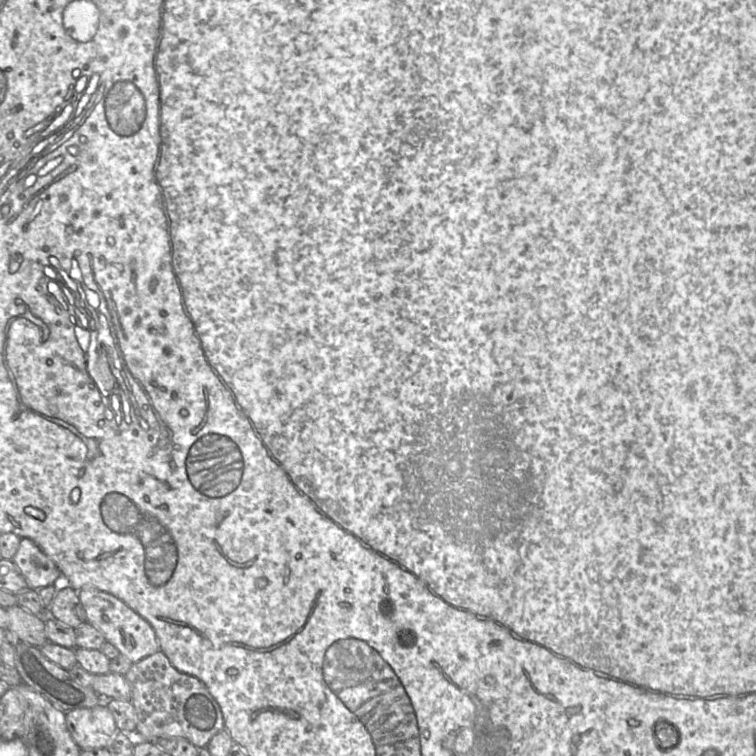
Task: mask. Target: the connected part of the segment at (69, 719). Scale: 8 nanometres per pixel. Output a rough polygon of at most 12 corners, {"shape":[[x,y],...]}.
{"shape":[[106,704],[66,712],[81,750],[107,748],[118,732]]}

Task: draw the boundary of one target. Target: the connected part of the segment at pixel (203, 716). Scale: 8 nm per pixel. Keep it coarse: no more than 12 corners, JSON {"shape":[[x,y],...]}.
{"shape":[[161,651],[124,675],[137,738],[198,749],[224,729],[196,677]]}

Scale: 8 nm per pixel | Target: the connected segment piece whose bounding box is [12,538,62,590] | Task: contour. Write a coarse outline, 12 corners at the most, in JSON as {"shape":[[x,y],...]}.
{"shape":[[29,538],[12,561],[29,588],[62,583],[56,564]]}

